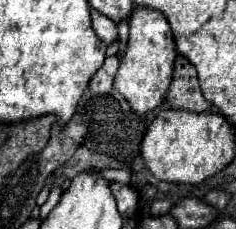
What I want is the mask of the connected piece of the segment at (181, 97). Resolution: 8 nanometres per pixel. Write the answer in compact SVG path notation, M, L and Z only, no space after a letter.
M181 55L175 57L175 73L173 73L171 85L167 89L165 101L173 109L185 109L185 111L195 111L195 113L205 113L213 107L201 95L195 67L187 59L183 59Z

